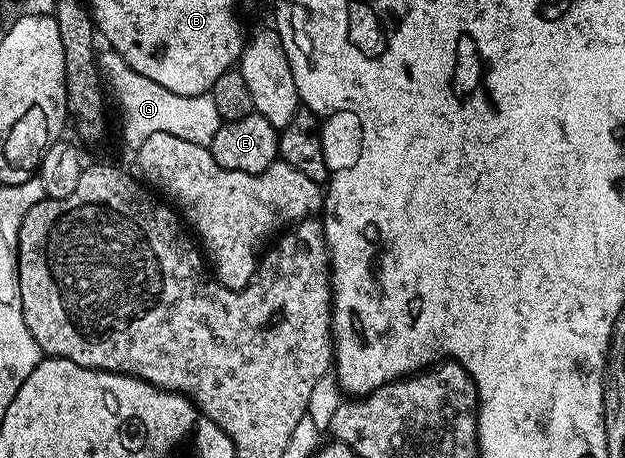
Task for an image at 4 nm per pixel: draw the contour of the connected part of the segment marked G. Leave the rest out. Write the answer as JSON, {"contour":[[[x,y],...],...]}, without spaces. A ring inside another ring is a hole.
{"contour":[[[105,46],[97,50],[96,65],[107,90],[111,94],[113,91],[120,102],[120,113],[124,117],[124,139],[129,143],[129,148],[140,147],[142,141],[154,133],[174,133],[174,137],[182,137],[182,141],[194,141],[194,145],[203,147],[208,147],[214,141],[214,133],[218,133],[222,120],[211,94],[170,93],[170,89],[162,89],[162,85],[150,81],[150,77],[142,77],[142,73],[130,69],[130,65],[126,65],[124,58],[113,47]]]}

